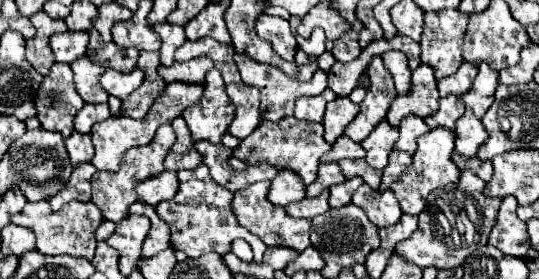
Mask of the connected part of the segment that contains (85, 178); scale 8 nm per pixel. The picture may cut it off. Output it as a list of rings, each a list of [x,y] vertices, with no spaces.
[[[91,163],[75,165],[73,173],[71,173],[71,179],[67,181],[67,185],[49,199],[51,207],[55,207],[55,211],[59,211],[65,203],[75,201],[75,199],[87,203],[91,199],[91,177],[93,177],[95,171],[97,169]]]

